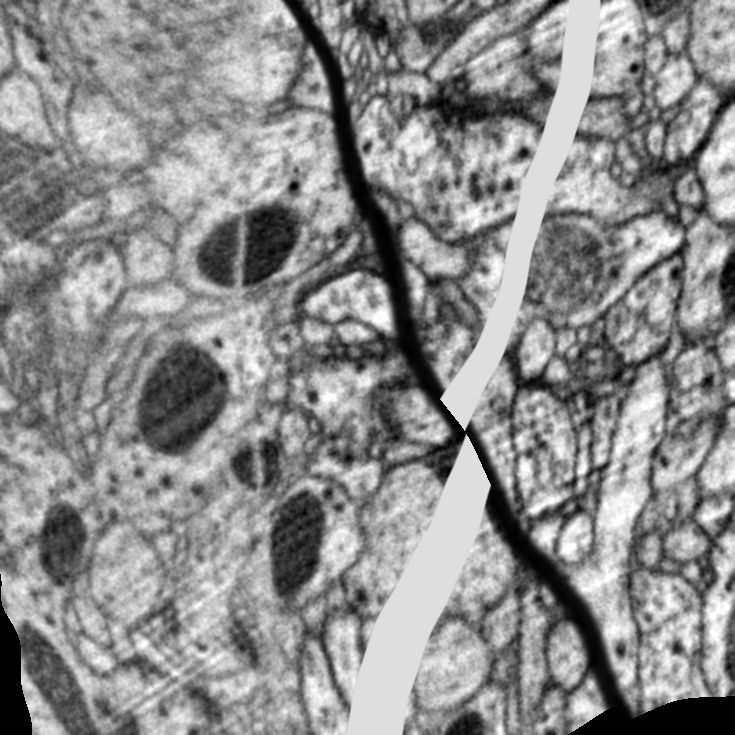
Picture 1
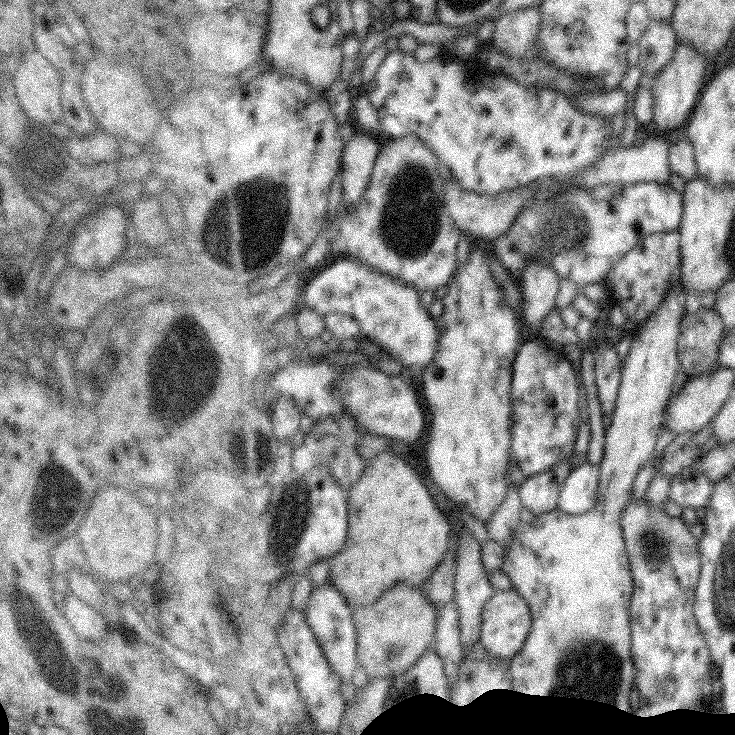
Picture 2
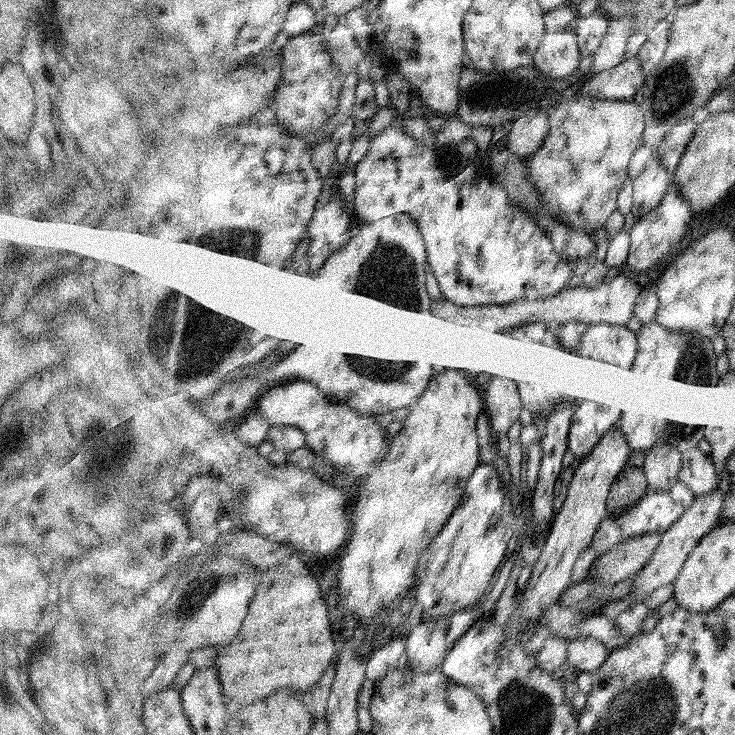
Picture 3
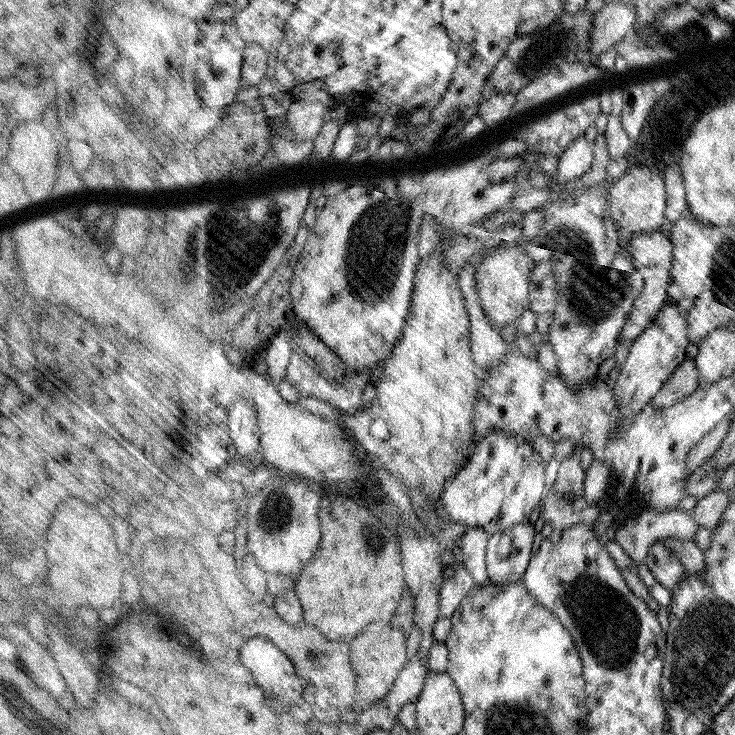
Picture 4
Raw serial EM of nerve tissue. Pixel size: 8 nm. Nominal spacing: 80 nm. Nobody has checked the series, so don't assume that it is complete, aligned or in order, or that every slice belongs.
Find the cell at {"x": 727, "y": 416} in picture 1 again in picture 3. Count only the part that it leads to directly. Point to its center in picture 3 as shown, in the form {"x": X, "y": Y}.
{"x": 668, "y": 560}

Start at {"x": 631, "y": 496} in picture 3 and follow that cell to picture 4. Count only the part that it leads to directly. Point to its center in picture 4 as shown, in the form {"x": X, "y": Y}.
{"x": 682, "y": 384}

